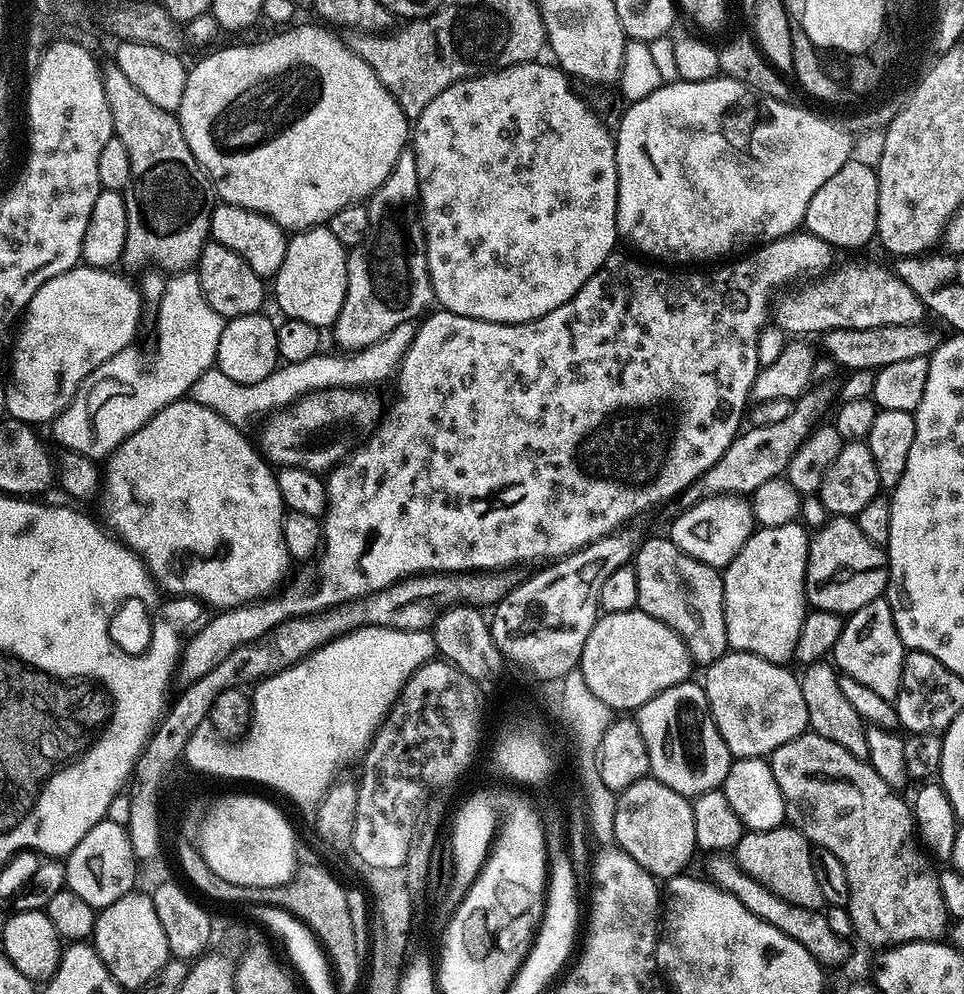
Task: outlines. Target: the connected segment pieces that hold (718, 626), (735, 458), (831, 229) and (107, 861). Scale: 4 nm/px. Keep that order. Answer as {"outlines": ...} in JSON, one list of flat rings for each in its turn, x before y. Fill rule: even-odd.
{"outlines":[[[656,536,639,545,634,567,638,578,639,611,658,618,684,640,697,665,707,666,729,651,724,621,724,577,686,554,670,538]],[[804,404,804,408,800,408,800,412,796,412,796,416,791,416,792,420,785,417,788,424,763,423,758,424,756,428,748,431,745,429,739,433,735,442,728,447,726,454,709,472,711,477,719,476,715,491,720,494,748,496,764,482,781,477,787,471,793,454,805,445,811,435,812,429,808,426,808,412,812,412,812,408,808,408,808,404]],[[857,158,849,159,842,170,826,182,808,203,803,227,831,244,833,249,860,248,873,243,878,218,878,172]],[[112,818,99,820,88,831,86,838,82,838,82,842,68,853,66,867,67,888,78,894,78,898,90,902,90,906,97,910,110,906,110,902,118,902,118,898,122,898,137,887,138,861,128,837,127,827,123,823,115,824]]]}

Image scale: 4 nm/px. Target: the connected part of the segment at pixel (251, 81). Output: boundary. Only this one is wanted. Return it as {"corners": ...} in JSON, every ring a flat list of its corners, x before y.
{"corners":[[289,27,284,34,264,41,262,44,246,44,234,48,226,48,204,57,195,67,188,68,187,90,183,102,178,110,178,119,186,142,194,154,194,158,204,171,208,173,213,189,223,203,249,208,269,216,272,221,285,230,303,230,327,225,328,219,338,210,351,204,367,201,375,192,384,185,386,178,394,170,398,158,406,150,410,140,410,120,404,115,399,100,395,100,390,90,374,74,374,70,358,54,349,50,343,39,335,36,335,31,327,27,306,28]]}

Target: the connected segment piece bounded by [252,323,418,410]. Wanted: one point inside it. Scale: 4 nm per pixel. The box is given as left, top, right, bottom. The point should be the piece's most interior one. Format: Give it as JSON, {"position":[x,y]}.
{"position":[289,383]}

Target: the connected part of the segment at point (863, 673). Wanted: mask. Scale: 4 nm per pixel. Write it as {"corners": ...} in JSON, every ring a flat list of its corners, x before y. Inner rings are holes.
{"corners":[[881,598,859,608,844,620,838,642,831,659,843,675,858,678,862,686,870,686,874,694,882,694,884,700,895,701,903,682,903,668,906,649,898,630,894,626,892,606]]}

